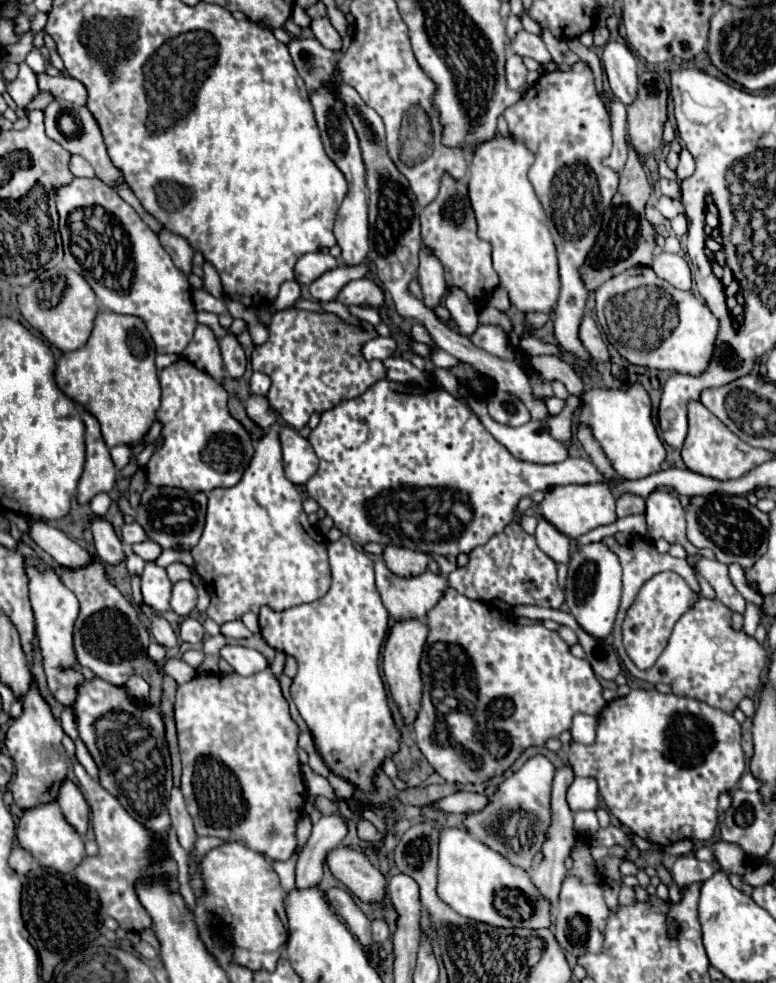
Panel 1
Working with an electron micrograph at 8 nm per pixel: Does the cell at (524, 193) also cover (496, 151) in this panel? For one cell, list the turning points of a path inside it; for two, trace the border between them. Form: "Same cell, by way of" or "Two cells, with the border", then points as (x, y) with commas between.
Same cell, by way of (512, 182)

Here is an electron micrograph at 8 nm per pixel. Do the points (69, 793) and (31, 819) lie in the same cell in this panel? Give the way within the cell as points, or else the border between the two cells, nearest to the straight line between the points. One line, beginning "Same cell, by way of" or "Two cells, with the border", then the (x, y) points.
Two cells, with the border (56, 801), (61, 813), (64, 815), (65, 821), (81, 837), (86, 838)

